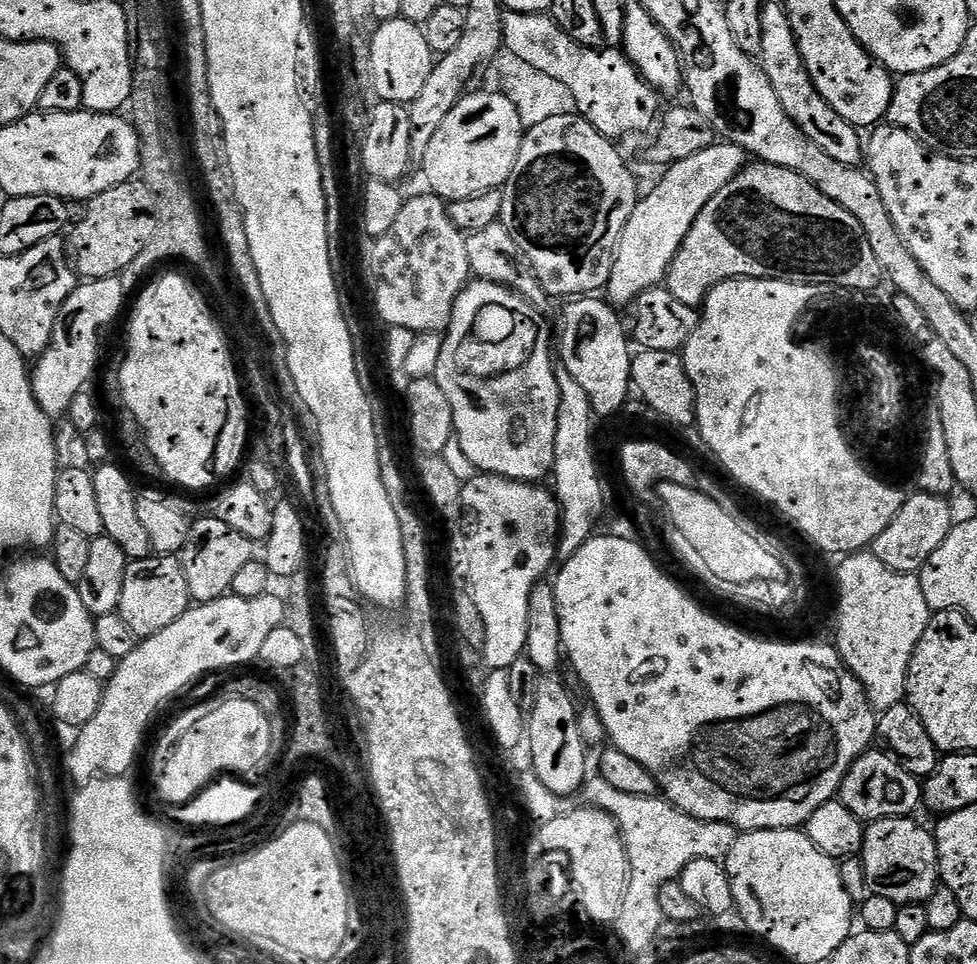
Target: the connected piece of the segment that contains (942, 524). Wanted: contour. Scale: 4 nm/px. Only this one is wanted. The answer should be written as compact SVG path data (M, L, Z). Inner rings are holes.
M917 491L915 495L905 499L902 510L898 510L890 526L886 526L886 530L882 530L882 534L878 534L878 538L870 545L872 555L892 572L919 573L930 554L934 554L934 550L946 542L954 523L952 508L945 497L922 491Z

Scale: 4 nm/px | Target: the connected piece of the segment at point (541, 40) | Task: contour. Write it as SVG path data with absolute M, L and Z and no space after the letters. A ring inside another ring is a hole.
M505 11L502 22L504 48L522 58L534 70L558 78L570 94L574 94L576 112L589 120L604 136L628 136L631 132L644 132L661 115L661 93L640 76L639 70L629 62L623 51L614 48L583 48L551 15L543 12L522 14Z

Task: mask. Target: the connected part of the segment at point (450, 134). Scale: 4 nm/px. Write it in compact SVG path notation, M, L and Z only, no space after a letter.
M503 91L472 92L461 96L460 101L446 114L442 126L434 134L430 146L426 146L426 158L422 165L424 176L428 179L431 195L440 197L445 202L474 198L474 194L488 192L491 188L503 189L510 178L510 170L514 170L514 162L518 158L520 144L524 140L526 129L518 118L518 110L514 102L504 95Z

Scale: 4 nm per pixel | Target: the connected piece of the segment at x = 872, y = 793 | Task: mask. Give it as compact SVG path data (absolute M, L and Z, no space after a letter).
M869 750L863 752L848 768L840 781L838 799L846 810L850 810L850 814L862 822L903 816L912 818L922 808L922 784L917 777L902 770L902 766L898 766L898 762L894 762L894 758L887 756L883 750Z

